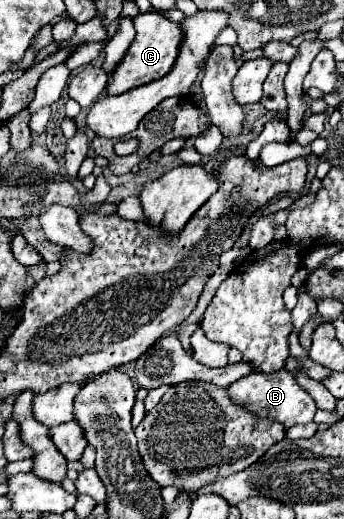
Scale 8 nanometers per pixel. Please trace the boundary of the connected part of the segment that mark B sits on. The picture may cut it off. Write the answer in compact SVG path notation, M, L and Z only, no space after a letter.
M285 368L269 376L261 376L261 372L251 372L249 376L243 376L227 386L227 396L233 404L239 404L247 412L255 414L259 420L277 420L285 426L285 430L295 424L311 422L317 410L313 398L305 390L301 390L301 386L295 382L295 376Z

